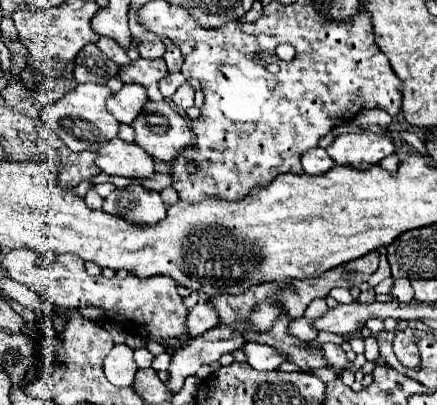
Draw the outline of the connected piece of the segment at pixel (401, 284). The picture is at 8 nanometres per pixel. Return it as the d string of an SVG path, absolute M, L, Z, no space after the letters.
M396 279L390 293L392 293L392 297L394 297L396 301L406 301L406 303L408 303L408 301L414 299L414 291L412 291L408 279Z

